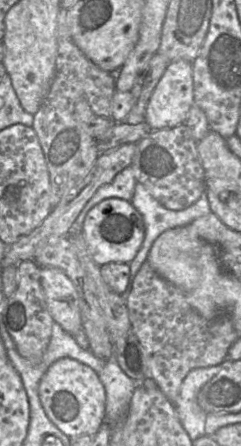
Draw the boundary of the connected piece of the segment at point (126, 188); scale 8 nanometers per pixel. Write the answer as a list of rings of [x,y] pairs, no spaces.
[[[129,165],[116,174],[111,182],[99,187],[82,209],[81,216],[77,221],[77,233],[75,234],[81,233],[87,213],[102,200],[114,197],[131,201],[134,195],[136,182],[133,169]]]

